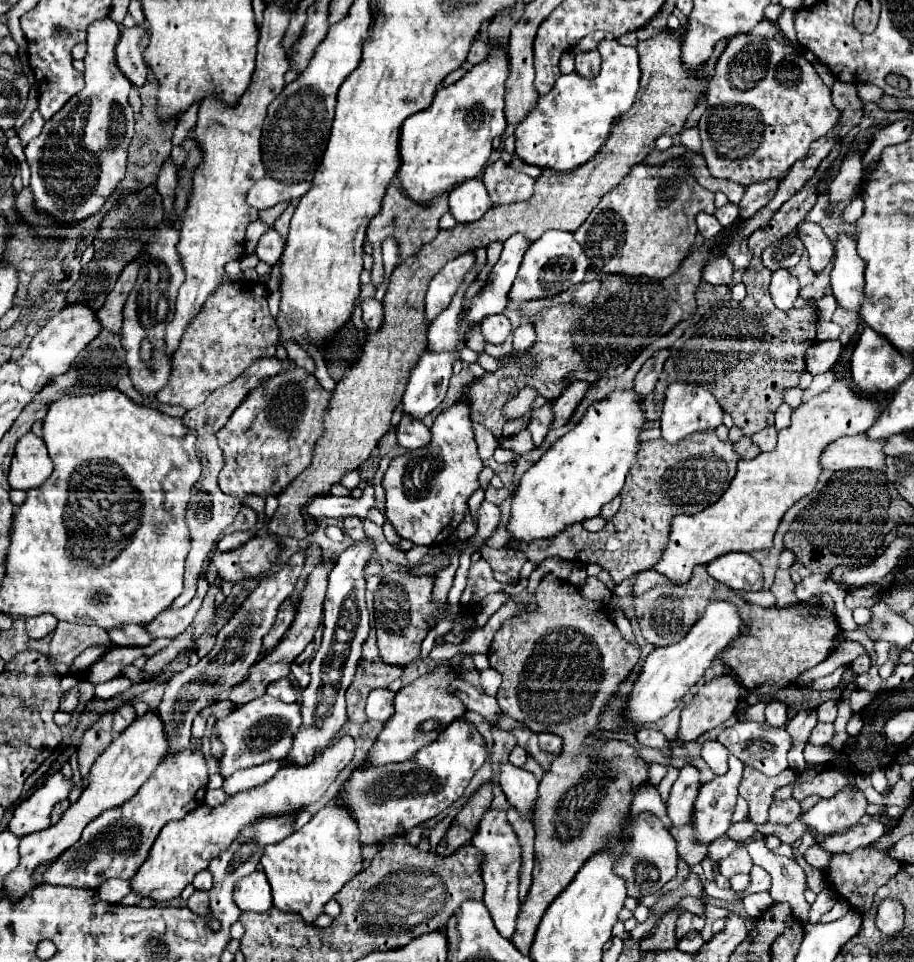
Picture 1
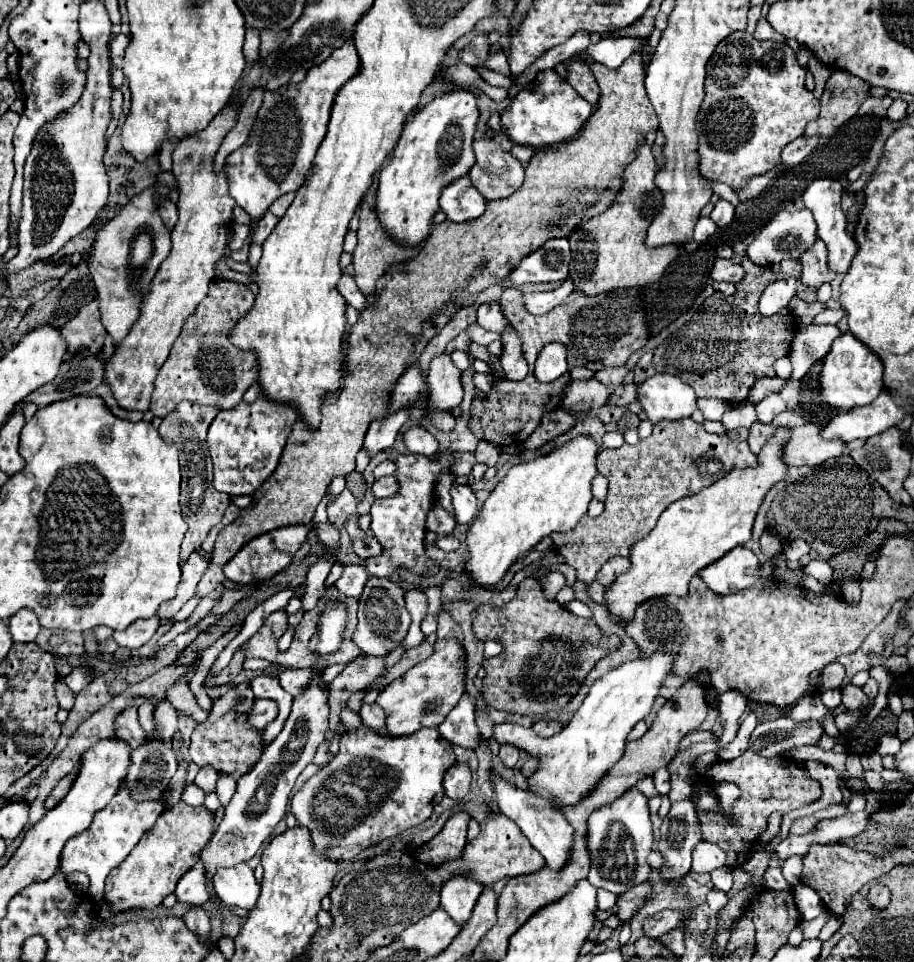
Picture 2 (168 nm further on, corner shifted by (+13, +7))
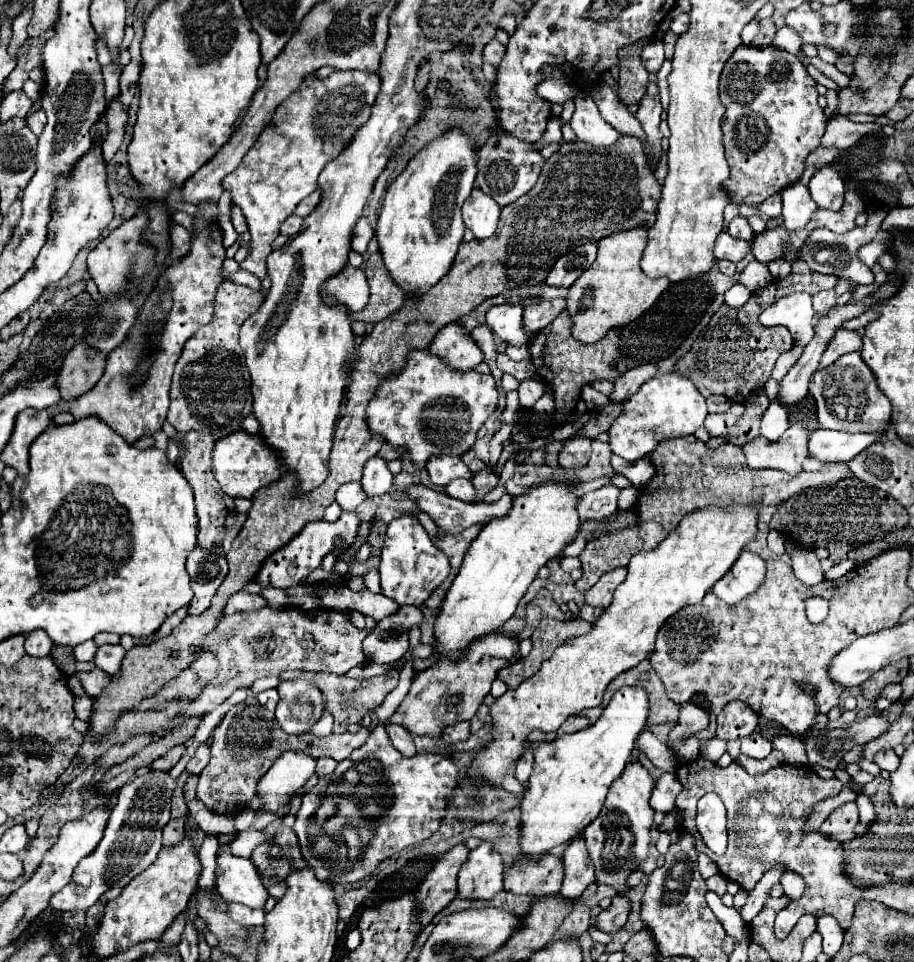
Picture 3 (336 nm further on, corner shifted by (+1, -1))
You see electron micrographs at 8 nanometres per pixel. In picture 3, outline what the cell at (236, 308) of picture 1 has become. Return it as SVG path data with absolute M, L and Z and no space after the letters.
M228 279L220 283L214 299L212 321L200 327L186 341L174 367L168 423L176 431L198 431L214 439L222 439L230 433L236 433L242 421L252 413L252 385L244 365L242 349L238 345L238 331L242 323L260 309L262 301L264 295L260 291L240 287Z

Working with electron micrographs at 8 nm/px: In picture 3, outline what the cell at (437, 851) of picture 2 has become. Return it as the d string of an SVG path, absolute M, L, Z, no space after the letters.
M460 843L434 865L434 869L428 873L424 883L420 885L416 893L416 905L420 905L420 925L422 929L434 919L436 913L440 913L458 893L456 889L456 877L466 861L468 849Z

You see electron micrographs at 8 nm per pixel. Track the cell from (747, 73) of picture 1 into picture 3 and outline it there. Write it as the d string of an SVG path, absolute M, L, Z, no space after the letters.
M740 47L724 65L720 77L720 101L726 107L722 121L726 159L730 165L730 177L722 183L734 205L760 205L770 195L796 183L804 173L806 157L820 145L826 131L828 117L818 107L816 81L808 75L800 59L780 47Z

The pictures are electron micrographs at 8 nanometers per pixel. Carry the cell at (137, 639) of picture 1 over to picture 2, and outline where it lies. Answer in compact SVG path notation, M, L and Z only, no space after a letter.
M154 615L150 619L140 619L140 621L134 621L128 629L124 631L114 631L112 639L120 645L120 647L128 647L128 649L136 649L136 647L142 647L144 643L148 643L156 629L160 625L160 619Z

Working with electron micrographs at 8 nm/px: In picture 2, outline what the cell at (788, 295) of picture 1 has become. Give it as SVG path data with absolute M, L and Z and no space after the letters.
M786 277L786 279L778 279L772 281L758 303L758 311L762 315L774 315L780 309L788 307L788 301L796 295L796 279L794 277Z

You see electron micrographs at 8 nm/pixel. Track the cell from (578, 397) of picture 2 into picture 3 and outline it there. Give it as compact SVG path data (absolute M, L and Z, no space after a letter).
M644 363L634 369L628 369L614 381L614 391L612 391L610 399L614 403L622 403L624 399L628 399L628 395L636 393L636 389L640 389L640 385L644 381L652 379L656 375L656 371L658 371L658 367L654 363Z

